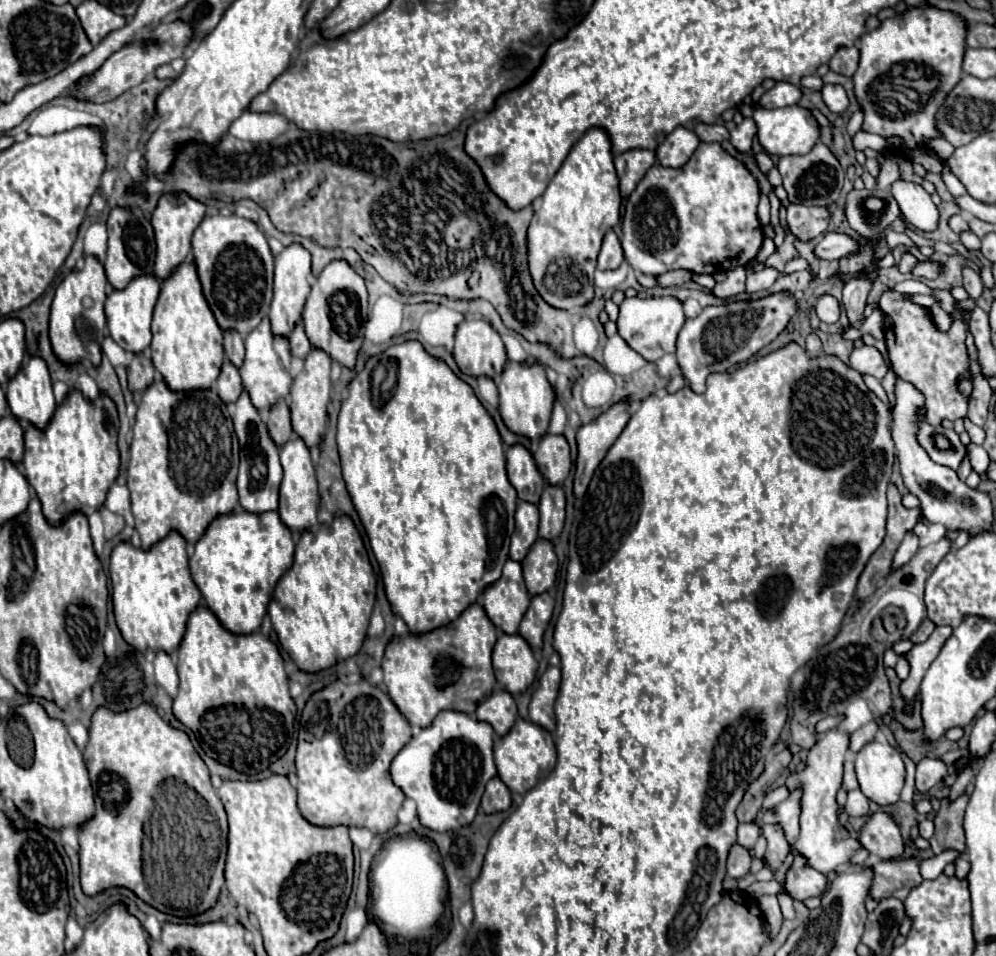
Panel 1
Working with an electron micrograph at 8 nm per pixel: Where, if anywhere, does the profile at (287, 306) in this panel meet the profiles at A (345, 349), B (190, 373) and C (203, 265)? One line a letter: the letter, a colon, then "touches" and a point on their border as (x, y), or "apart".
A: touches (306, 299)
B: apart
C: touches (272, 285)

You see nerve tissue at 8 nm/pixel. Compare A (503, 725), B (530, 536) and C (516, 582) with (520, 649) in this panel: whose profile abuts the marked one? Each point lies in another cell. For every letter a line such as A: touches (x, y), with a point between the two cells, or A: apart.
A: touches (506, 690)
B: apart
C: touches (508, 632)

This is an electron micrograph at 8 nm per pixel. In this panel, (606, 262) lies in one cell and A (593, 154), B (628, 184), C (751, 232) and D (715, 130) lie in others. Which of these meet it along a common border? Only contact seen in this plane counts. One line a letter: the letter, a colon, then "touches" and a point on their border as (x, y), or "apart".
A: touches (601, 246)
B: apart
C: touches (622, 248)
D: apart

